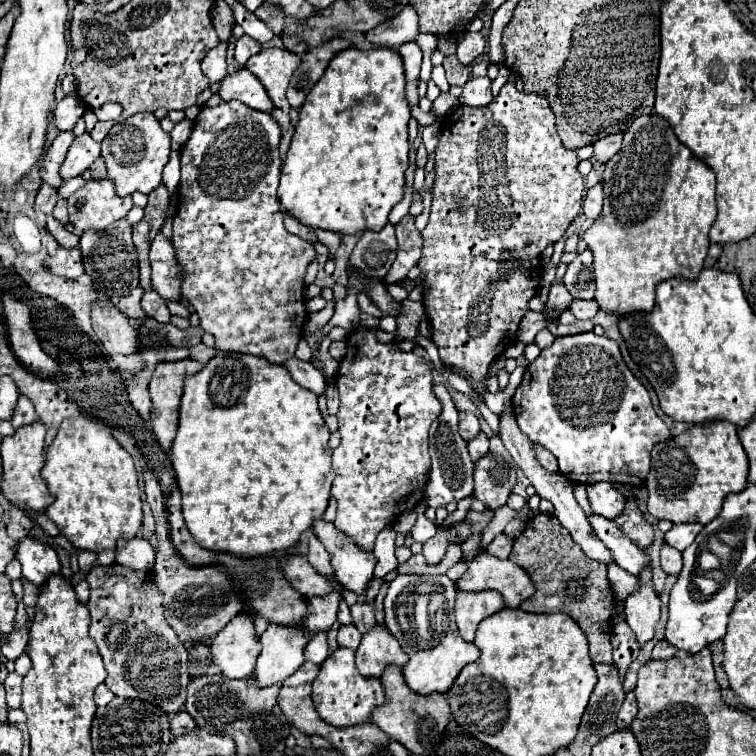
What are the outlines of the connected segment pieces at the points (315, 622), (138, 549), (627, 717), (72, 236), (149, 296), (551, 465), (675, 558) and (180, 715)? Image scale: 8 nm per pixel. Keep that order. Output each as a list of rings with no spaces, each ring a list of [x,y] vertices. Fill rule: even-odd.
[[[331,595],[327,599],[307,599],[309,609],[307,609],[307,619],[305,627],[311,633],[317,631],[327,631],[337,619],[337,609],[339,609],[339,595]]]
[[[119,539],[117,543],[117,563],[133,571],[149,571],[155,565],[155,551],[147,539]]]
[[[631,691],[631,693],[625,695],[625,701],[623,701],[621,709],[619,709],[617,727],[619,727],[619,729],[627,729],[627,727],[631,725],[631,721],[635,719],[635,715],[637,715],[637,701],[635,701],[635,695],[633,695],[633,691]]]
[[[53,215],[47,217],[47,231],[57,239],[57,243],[61,247],[77,247],[79,245],[79,235],[77,233],[69,233]]]
[[[147,289],[147,291],[143,293],[141,307],[143,307],[143,311],[145,311],[149,317],[153,317],[153,319],[157,319],[157,321],[167,323],[167,321],[171,319],[171,313],[169,313],[169,309],[167,309],[167,305],[165,305],[165,299],[163,299],[155,289]]]
[[[533,445],[535,447],[535,459],[551,473],[557,473],[557,467],[555,467],[555,457],[541,445]]]
[[[663,543],[661,545],[661,567],[665,573],[669,575],[679,575],[681,567],[683,567],[683,561],[681,561],[681,553],[675,551],[671,545]]]
[[[177,711],[177,713],[171,715],[171,735],[173,735],[173,737],[185,735],[187,731],[193,731],[193,729],[195,729],[195,721],[191,719],[189,713]]]

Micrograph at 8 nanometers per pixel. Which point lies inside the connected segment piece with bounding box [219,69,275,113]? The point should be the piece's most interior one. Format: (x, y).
(243, 86)

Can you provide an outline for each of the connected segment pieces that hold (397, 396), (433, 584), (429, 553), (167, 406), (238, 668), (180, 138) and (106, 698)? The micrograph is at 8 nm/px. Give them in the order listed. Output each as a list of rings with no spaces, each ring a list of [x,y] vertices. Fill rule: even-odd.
[[[359,327],[349,339],[349,353],[341,359],[341,367],[337,371],[337,387],[339,387],[339,433],[341,445],[333,451],[333,489],[331,495],[337,499],[337,517],[335,527],[347,533],[359,547],[373,549],[373,541],[381,529],[395,523],[395,517],[403,511],[409,511],[417,505],[423,495],[423,487],[431,469],[431,459],[427,451],[427,431],[431,423],[441,413],[441,403],[433,393],[431,369],[427,361],[415,353],[405,353],[393,343],[379,343],[375,339],[375,329]],[[359,435],[377,435],[377,449],[373,443]]]
[[[397,575],[389,583],[385,627],[409,655],[409,661],[403,665],[403,677],[415,693],[445,693],[455,681],[455,675],[459,675],[467,663],[479,659],[479,649],[463,641],[455,627],[455,591],[455,583],[447,575]]]
[[[447,529],[447,531],[439,531],[433,539],[429,539],[427,543],[423,543],[423,555],[425,555],[427,563],[429,565],[439,563],[445,557],[447,543],[451,539],[455,539],[455,537],[457,537],[457,531],[455,529]]]
[[[195,359],[159,363],[149,383],[149,393],[153,401],[151,427],[165,451],[169,451],[171,441],[175,439],[175,427],[179,417],[179,395],[183,395],[183,379],[185,375],[197,373],[199,367],[203,367],[203,363]]]
[[[239,613],[219,635],[211,641],[211,661],[229,679],[245,679],[253,673],[255,655],[259,655],[259,641],[255,637],[253,619]]]
[[[183,119],[183,121],[175,123],[173,131],[169,133],[171,135],[171,149],[173,151],[179,151],[187,143],[187,139],[191,135],[191,129],[193,129],[193,121],[189,121],[189,119]]]
[[[99,685],[99,687],[95,689],[95,703],[97,703],[99,707],[105,707],[113,697],[115,697],[115,695],[107,689],[107,685]]]

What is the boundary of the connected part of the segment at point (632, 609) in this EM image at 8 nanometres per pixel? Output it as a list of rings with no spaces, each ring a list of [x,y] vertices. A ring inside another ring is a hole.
[[[651,569],[643,571],[639,579],[641,579],[641,589],[625,599],[625,621],[635,633],[637,643],[645,645],[655,637],[655,627],[661,617],[661,603],[653,591]]]

